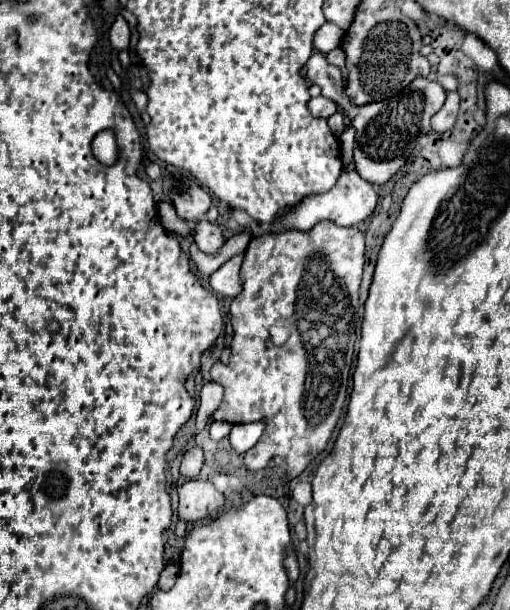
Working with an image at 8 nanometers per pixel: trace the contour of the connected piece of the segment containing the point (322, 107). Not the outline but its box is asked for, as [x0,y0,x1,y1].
[307,95,337,119]

